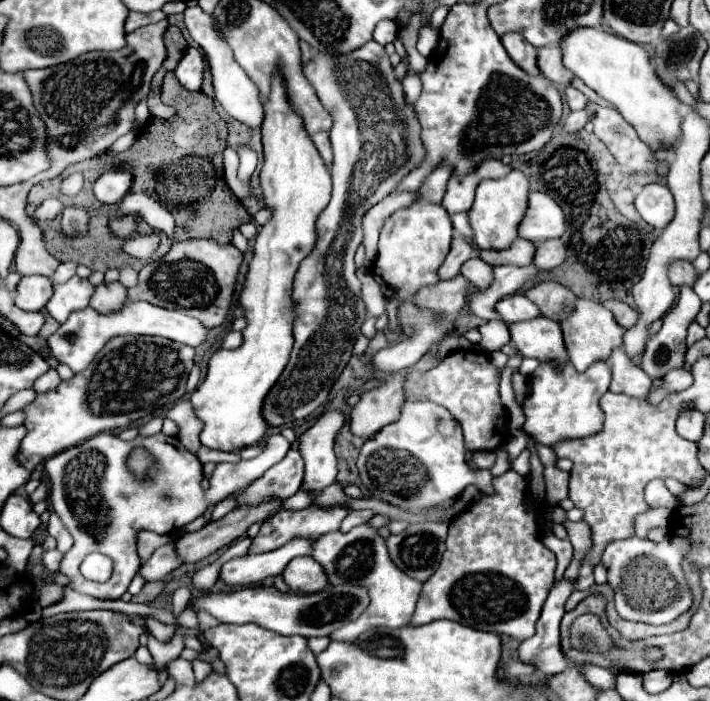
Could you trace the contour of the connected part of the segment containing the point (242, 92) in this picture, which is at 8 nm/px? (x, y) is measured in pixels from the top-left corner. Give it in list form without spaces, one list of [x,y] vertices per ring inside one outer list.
[[[187,7],[183,15],[185,15],[185,25],[187,25],[191,37],[203,47],[203,51],[207,55],[207,61],[211,65],[211,75],[213,75],[213,85],[215,85],[215,99],[223,105],[223,109],[233,119],[249,125],[251,129],[261,127],[261,123],[263,123],[263,107],[261,107],[259,89],[249,79],[249,75],[239,67],[239,63],[235,63],[233,51],[227,45],[227,41],[223,39],[223,35],[215,29],[215,23],[213,23],[211,15],[203,13],[201,7]]]

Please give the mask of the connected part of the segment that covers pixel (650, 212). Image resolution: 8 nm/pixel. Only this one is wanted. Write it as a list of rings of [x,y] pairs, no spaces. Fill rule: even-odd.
[[[661,183],[645,185],[635,199],[639,215],[655,229],[665,229],[675,215],[675,201],[671,191]]]

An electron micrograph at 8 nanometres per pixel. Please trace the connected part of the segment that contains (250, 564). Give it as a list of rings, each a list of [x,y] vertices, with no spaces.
[[[293,539],[293,543],[287,543],[287,547],[279,547],[279,551],[235,557],[223,565],[221,581],[227,587],[249,587],[267,577],[281,575],[291,559],[309,553],[311,543],[307,543],[307,539]]]

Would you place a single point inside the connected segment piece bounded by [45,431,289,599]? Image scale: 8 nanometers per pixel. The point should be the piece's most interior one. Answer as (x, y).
(122, 506)

